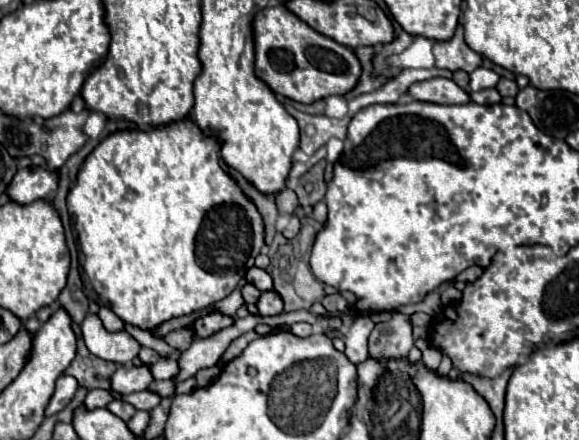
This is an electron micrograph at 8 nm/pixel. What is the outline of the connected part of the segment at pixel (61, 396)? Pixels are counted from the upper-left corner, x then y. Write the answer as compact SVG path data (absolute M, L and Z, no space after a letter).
M63 374L63 376L57 380L57 388L55 388L53 398L51 398L49 404L47 404L45 416L53 416L53 414L61 412L61 410L71 402L71 398L75 396L75 392L77 392L77 380L75 380L73 376L65 376L65 374Z

